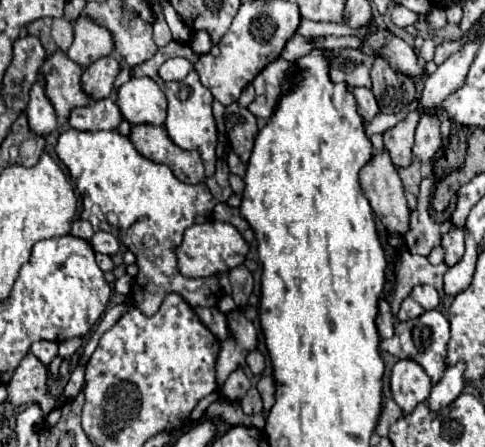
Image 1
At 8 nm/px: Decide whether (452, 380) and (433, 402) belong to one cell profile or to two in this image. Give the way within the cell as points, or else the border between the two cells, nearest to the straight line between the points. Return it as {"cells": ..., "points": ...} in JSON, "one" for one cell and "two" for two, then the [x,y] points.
{"cells":"one","points":[[444,385]]}

